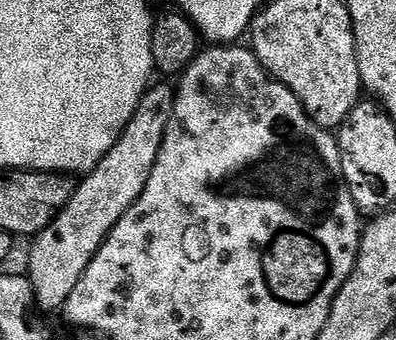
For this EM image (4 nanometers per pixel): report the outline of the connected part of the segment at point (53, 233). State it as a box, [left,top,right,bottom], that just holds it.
[25,83,176,312]

